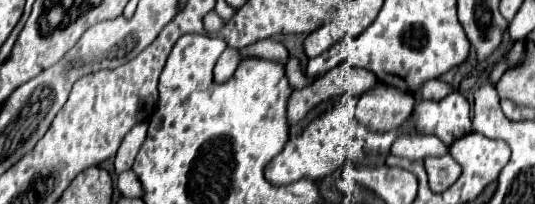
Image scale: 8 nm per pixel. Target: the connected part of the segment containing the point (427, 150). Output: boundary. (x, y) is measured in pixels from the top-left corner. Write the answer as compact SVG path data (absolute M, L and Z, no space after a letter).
M414 129L410 133L398 135L394 141L394 155L406 159L426 159L426 157L440 157L448 153L448 147L436 135L422 135Z

